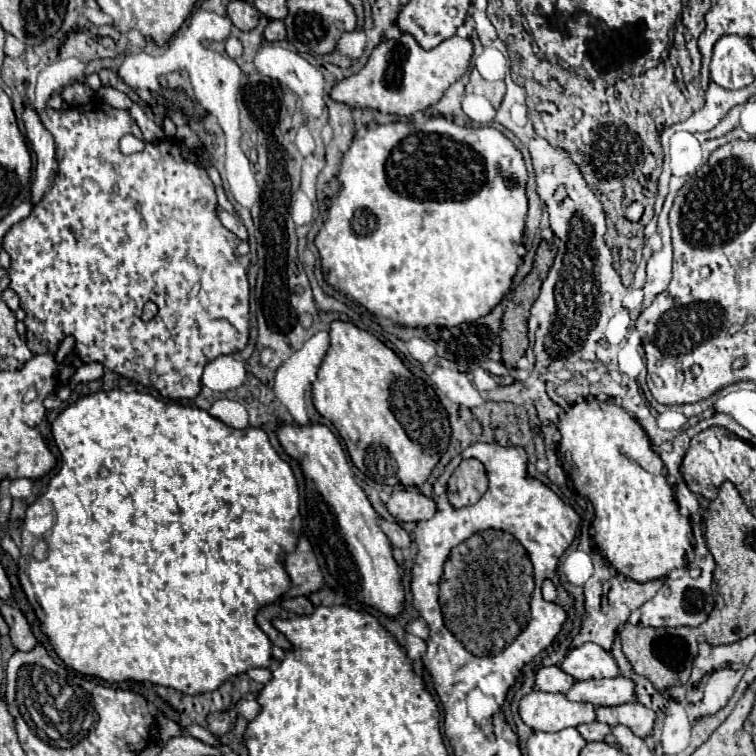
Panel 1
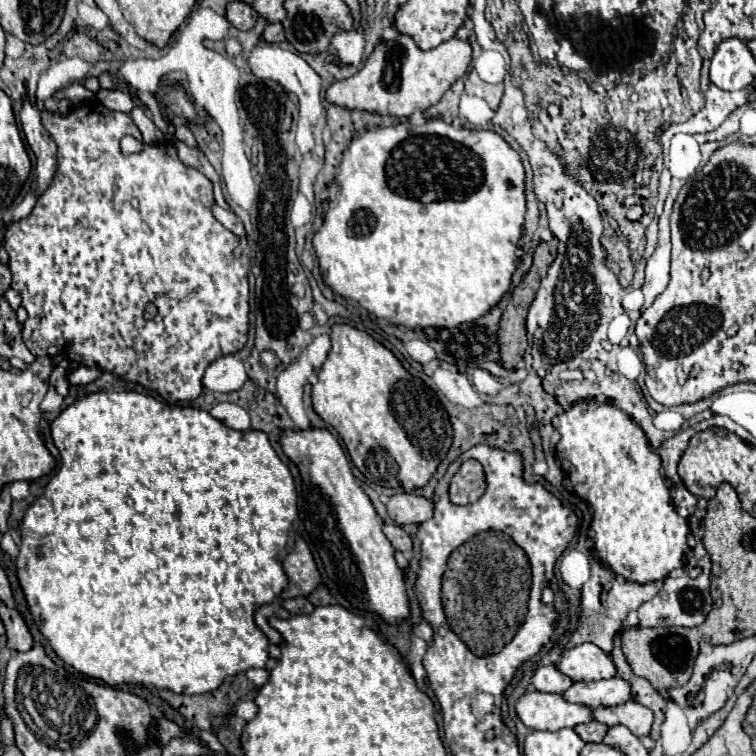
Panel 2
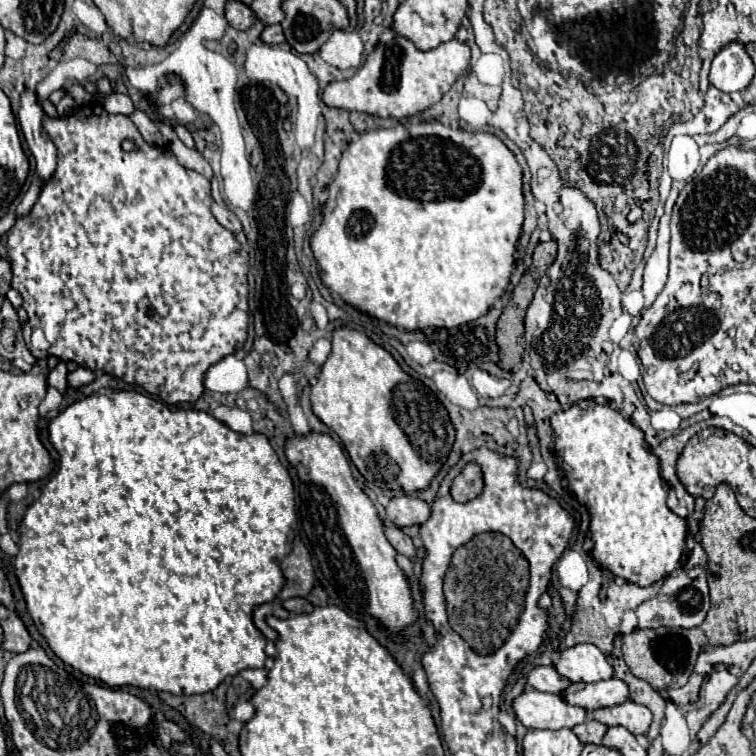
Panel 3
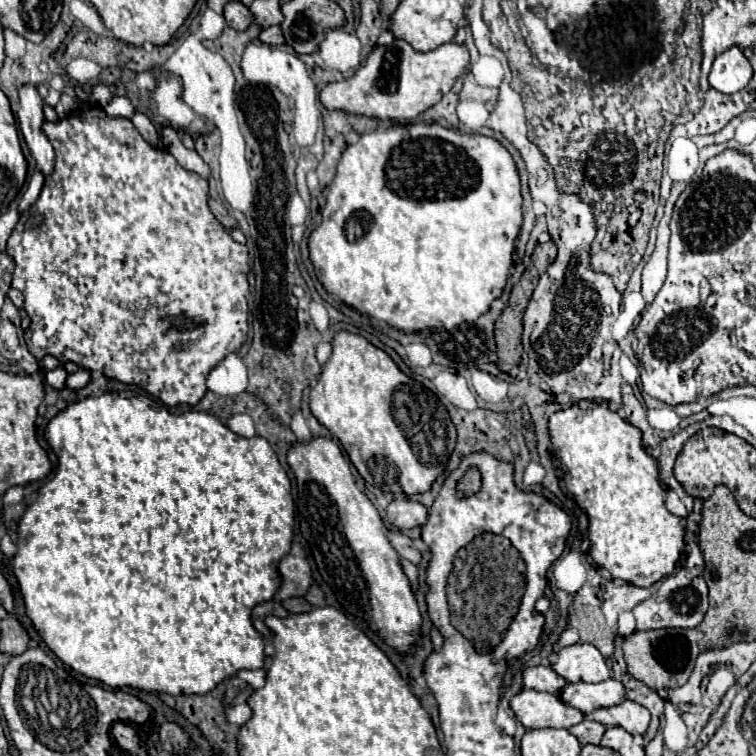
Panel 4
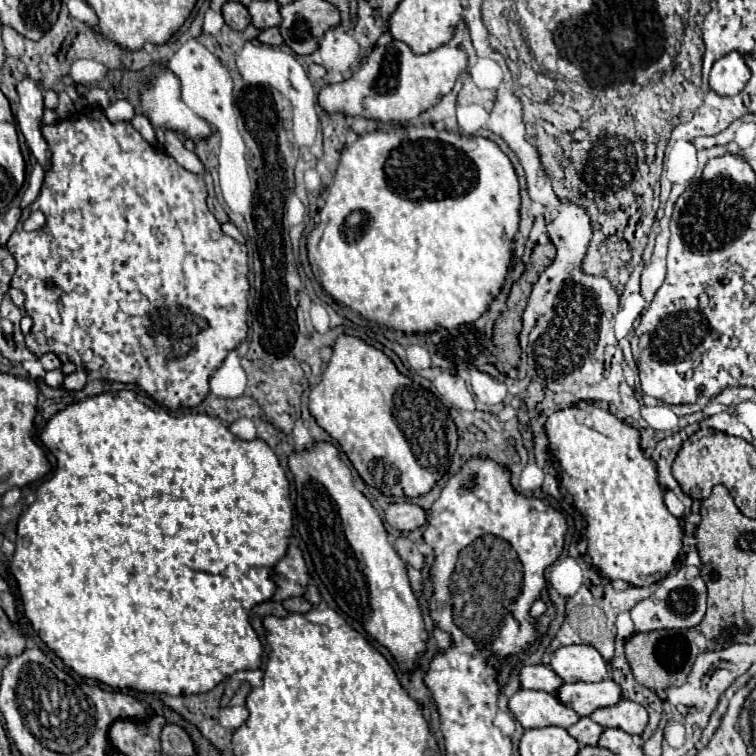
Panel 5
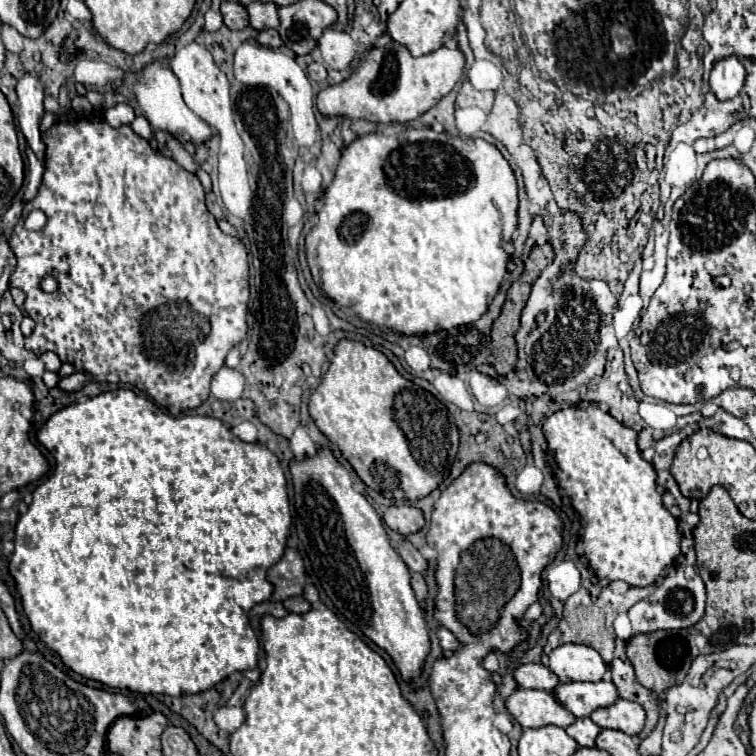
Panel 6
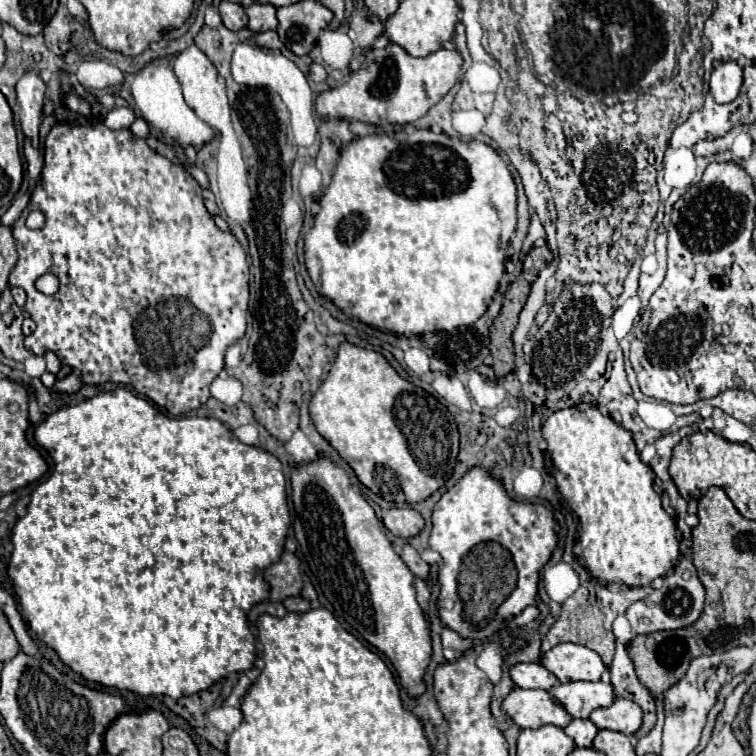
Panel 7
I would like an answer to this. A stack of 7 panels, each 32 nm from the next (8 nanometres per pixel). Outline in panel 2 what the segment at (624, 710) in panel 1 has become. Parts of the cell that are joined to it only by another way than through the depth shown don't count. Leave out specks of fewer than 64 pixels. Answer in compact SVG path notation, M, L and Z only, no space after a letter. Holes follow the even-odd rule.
M628 700L620 706L612 708L596 708L594 710L594 720L606 724L606 726L626 726L634 736L646 736L652 726L652 710Z

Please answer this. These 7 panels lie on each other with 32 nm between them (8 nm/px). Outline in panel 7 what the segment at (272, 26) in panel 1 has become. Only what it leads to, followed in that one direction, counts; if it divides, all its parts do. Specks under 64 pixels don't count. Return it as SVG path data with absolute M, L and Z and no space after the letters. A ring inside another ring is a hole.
M274 30L256 34L254 36L254 44L260 46L260 48L266 48L266 50L280 50L280 46L282 46L282 42L278 40L278 34Z

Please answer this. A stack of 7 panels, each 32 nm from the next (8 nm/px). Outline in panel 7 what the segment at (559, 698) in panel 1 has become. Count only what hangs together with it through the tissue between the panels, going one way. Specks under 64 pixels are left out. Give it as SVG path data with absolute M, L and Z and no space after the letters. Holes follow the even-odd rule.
M518 686L502 700L502 712L522 730L546 724L566 728L572 720L560 704L550 700L546 690L524 690Z

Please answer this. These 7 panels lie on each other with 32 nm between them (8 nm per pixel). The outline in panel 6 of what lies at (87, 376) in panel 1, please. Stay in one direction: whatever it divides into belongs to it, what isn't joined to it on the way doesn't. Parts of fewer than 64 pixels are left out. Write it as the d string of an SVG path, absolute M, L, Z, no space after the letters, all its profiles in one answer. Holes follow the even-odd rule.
M74 372L74 374L66 376L66 378L62 378L58 382L58 388L64 390L64 392L76 392L76 390L80 390L84 386L84 382L86 382L84 374L82 372Z

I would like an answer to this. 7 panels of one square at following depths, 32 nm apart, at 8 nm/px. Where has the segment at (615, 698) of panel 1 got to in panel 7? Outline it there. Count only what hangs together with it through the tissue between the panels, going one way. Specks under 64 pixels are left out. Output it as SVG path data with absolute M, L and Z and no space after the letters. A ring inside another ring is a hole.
M566 682L548 690L554 704L560 704L572 718L588 718L592 710L614 702L612 684L604 682Z

